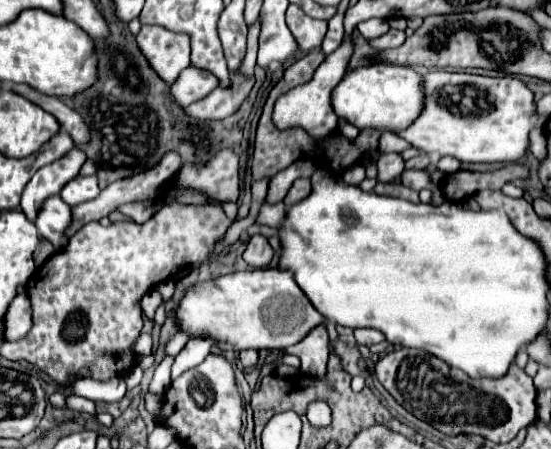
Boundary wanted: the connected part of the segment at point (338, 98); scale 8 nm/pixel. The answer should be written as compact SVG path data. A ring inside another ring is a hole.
M391 63L363 65L363 67L357 67L357 69L351 69L339 81L339 85L331 93L331 105L333 105L333 111L339 119L349 121L351 125L355 125L359 129L375 127L375 129L399 131L399 129L409 127L423 109L423 77L411 67L401 67L401 65L391 65Z

